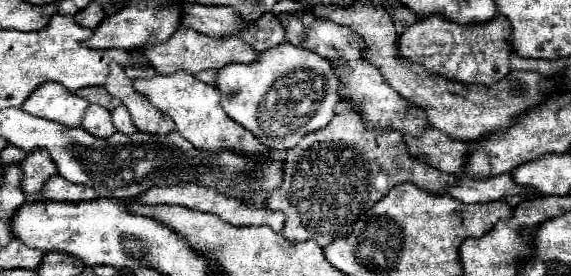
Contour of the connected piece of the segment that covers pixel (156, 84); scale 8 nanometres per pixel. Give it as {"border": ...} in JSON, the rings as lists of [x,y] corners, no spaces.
{"border":[[[178,69],[172,75],[154,75],[150,79],[134,79],[134,89],[142,93],[144,97],[148,97],[162,113],[166,113],[176,123],[176,131],[198,149],[214,151],[214,153],[222,149],[230,149],[230,151],[246,153],[246,155],[256,153],[256,157],[268,155],[268,149],[250,131],[242,129],[242,125],[238,125],[224,113],[220,105],[220,89],[216,89],[216,85],[202,83],[186,69]]]}

